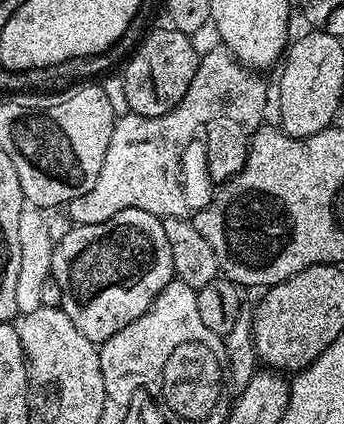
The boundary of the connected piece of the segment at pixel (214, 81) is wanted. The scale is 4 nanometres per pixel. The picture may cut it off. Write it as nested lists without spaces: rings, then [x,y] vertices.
[[[217,49],[201,56],[198,60],[196,77],[188,93],[174,106],[174,110],[160,117],[144,117],[128,114],[121,116],[112,129],[112,141],[108,141],[108,153],[104,153],[104,165],[100,165],[100,177],[96,185],[84,197],[76,197],[65,204],[64,212],[74,225],[100,225],[124,209],[144,209],[162,219],[180,219],[186,212],[186,191],[182,188],[182,154],[190,143],[190,138],[201,132],[206,121],[215,120],[219,115],[230,115],[241,121],[248,121],[258,127],[263,126],[266,115],[266,83],[257,70],[244,67],[229,51]]]

